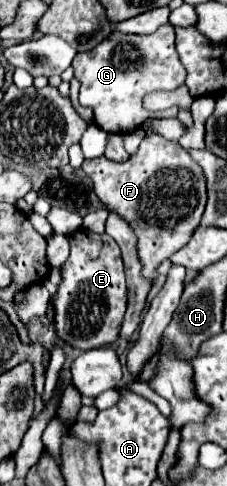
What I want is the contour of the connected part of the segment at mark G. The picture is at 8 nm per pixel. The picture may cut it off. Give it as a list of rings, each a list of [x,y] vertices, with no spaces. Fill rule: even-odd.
[[[173,26],[159,28],[155,34],[123,34],[113,30],[97,48],[81,52],[73,58],[75,78],[81,82],[79,102],[95,112],[93,122],[105,132],[133,132],[151,116],[177,116],[179,108],[167,108],[163,112],[151,114],[143,108],[141,100],[153,90],[175,90],[185,82],[185,68],[175,50],[175,30]]]

